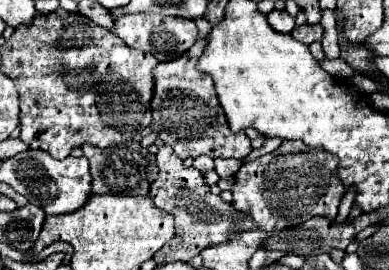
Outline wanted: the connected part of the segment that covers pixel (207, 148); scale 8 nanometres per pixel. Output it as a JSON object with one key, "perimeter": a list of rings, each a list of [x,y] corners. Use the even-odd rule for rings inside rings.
{"perimeter":[[[209,35],[199,39],[181,59],[173,59],[169,63],[159,63],[155,71],[157,89],[153,93],[153,121],[151,129],[159,133],[159,139],[171,143],[175,153],[185,157],[223,157],[223,159],[245,159],[251,153],[251,139],[245,133],[233,133],[227,125],[223,109],[217,101],[213,79],[197,69],[197,61],[203,55],[203,49],[209,41]],[[177,139],[177,143],[173,143]]]}

